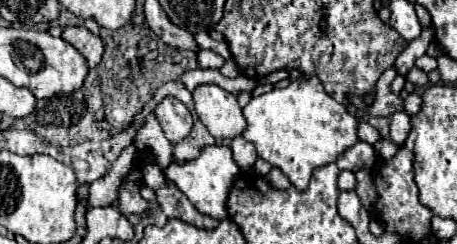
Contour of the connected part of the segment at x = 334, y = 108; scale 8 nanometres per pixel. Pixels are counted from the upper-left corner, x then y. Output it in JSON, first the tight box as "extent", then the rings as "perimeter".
{"extent":[242,75,360,191],"perimeter":[[[316,75],[310,79],[296,79],[286,89],[274,89],[252,97],[244,107],[244,117],[248,127],[242,137],[254,143],[264,161],[282,169],[298,191],[308,187],[314,169],[334,163],[348,147],[358,143],[360,117],[350,113],[346,105],[334,101],[322,89]]]}

